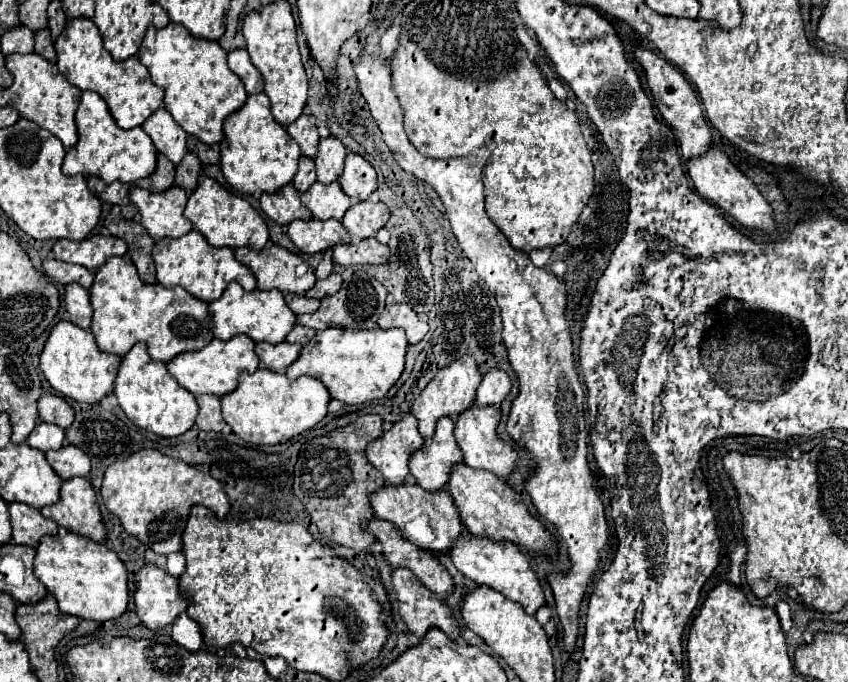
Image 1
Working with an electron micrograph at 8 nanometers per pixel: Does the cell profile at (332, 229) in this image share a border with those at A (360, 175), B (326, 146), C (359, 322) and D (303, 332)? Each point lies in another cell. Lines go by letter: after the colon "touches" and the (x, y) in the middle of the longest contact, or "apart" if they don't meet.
A: apart
B: apart
C: apart
D: apart

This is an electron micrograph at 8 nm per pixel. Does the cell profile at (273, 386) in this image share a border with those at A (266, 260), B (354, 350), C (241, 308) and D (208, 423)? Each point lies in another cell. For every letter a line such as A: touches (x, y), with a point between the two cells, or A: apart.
A: apart
B: touches (313, 378)
C: apart
D: touches (221, 412)

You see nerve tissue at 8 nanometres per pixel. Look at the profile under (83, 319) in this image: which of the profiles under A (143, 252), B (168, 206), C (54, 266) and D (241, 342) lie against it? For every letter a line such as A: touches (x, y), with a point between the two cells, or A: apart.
A: apart
B: apart
C: touches (78, 284)
D: apart

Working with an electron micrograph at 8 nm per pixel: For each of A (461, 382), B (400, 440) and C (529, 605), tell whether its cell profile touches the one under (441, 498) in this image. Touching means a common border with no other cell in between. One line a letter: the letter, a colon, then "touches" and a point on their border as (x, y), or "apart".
A: apart
B: touches (394, 485)
C: touches (455, 541)

